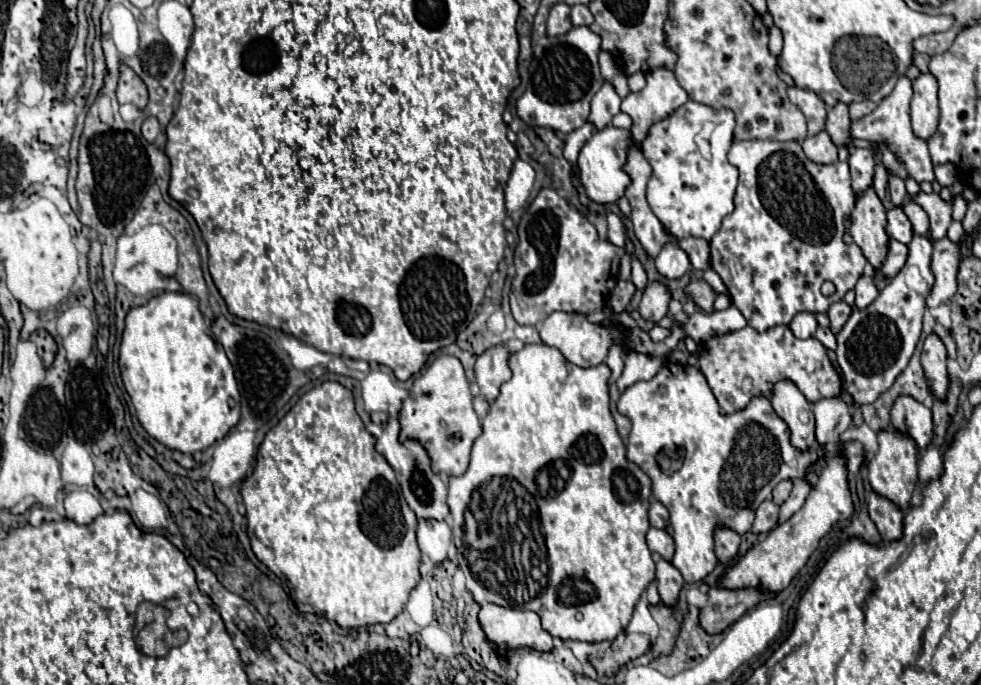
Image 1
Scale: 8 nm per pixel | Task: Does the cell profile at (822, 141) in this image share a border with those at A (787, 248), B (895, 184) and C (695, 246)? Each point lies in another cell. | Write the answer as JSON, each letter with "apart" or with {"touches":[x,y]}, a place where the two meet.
{"A":{"touches":[813,161]},"B":"apart","C":"apart"}

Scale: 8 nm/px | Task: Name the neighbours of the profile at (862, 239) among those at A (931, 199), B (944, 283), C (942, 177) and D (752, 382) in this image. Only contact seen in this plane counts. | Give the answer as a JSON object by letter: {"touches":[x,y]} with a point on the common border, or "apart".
{"A":"apart","B":"apart","C":"apart","D":"apart"}

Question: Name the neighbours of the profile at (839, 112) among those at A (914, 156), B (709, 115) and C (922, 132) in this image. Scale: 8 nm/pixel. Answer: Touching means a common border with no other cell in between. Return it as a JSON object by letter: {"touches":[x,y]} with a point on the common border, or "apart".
{"A":{"touches":[849,130]},"B":"apart","C":"apart"}

